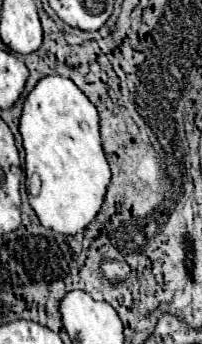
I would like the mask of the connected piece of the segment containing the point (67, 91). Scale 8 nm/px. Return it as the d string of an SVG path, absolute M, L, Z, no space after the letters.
M45 76L37 82L37 86L29 92L23 102L23 112L19 120L19 132L23 136L25 148L25 170L27 176L39 178L39 190L29 190L27 198L31 208L35 210L39 222L59 234L77 234L83 232L89 222L97 216L103 196L111 178L109 164L105 160L101 140L99 140L99 116L97 108L89 102L89 98L63 76Z

